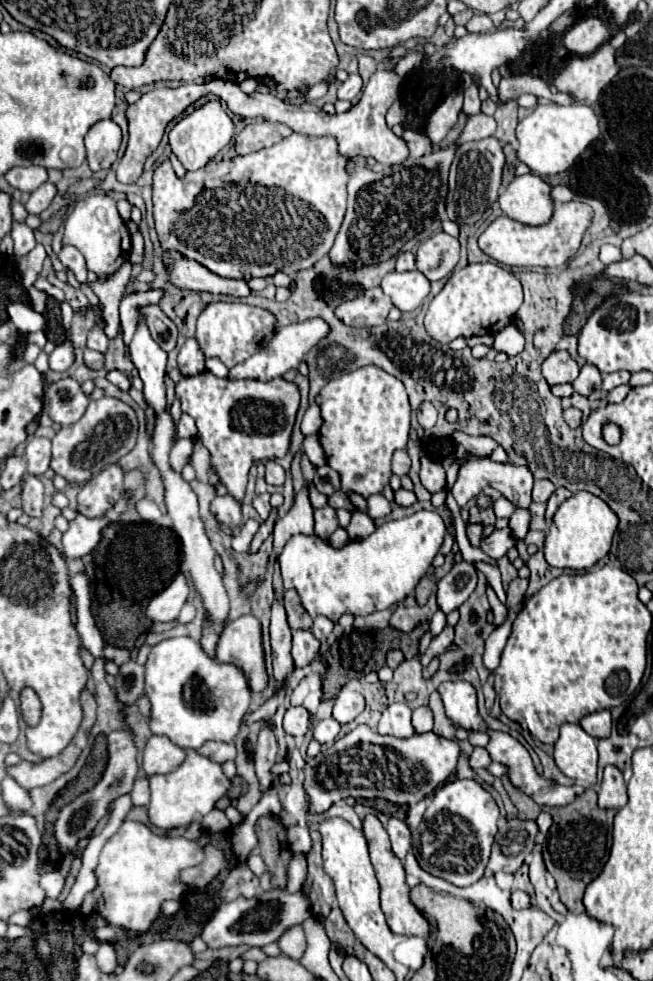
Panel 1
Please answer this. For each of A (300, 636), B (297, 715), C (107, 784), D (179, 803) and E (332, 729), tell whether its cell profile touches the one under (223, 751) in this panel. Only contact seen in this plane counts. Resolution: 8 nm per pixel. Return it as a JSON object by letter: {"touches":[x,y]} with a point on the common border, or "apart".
{"A":"apart","B":"apart","C":"apart","D":{"touches":[208,758]},"E":"apart"}

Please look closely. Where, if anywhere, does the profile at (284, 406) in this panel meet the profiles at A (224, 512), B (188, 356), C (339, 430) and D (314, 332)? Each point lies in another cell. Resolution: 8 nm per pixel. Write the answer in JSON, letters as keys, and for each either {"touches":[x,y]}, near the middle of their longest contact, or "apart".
{"A":{"touches":[234,497]},"B":{"touches":[195,374]},"C":"apart","D":{"touches":[253,378]}}

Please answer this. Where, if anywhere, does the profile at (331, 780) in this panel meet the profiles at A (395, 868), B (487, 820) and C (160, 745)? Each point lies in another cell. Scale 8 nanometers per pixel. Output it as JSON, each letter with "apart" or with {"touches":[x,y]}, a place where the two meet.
{"A":"apart","B":{"touches":[441,785]},"C":"apart"}

